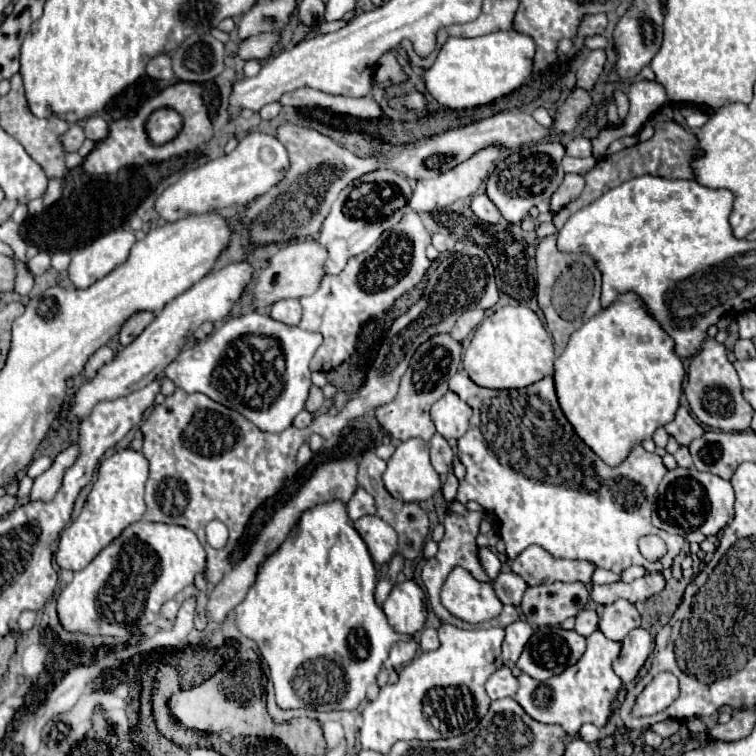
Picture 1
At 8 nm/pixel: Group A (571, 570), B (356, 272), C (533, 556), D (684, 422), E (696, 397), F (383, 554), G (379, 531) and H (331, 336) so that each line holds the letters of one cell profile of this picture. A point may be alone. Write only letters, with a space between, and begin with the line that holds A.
A C
B H
D
E
F G

